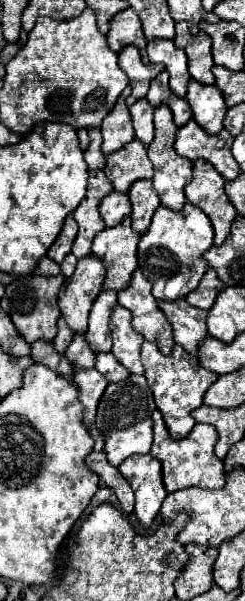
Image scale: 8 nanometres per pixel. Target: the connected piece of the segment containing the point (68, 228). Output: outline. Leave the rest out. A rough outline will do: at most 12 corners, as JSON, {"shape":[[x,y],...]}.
{"shape":[[67,216],[57,242],[47,256],[57,264],[71,252],[77,222]]}

